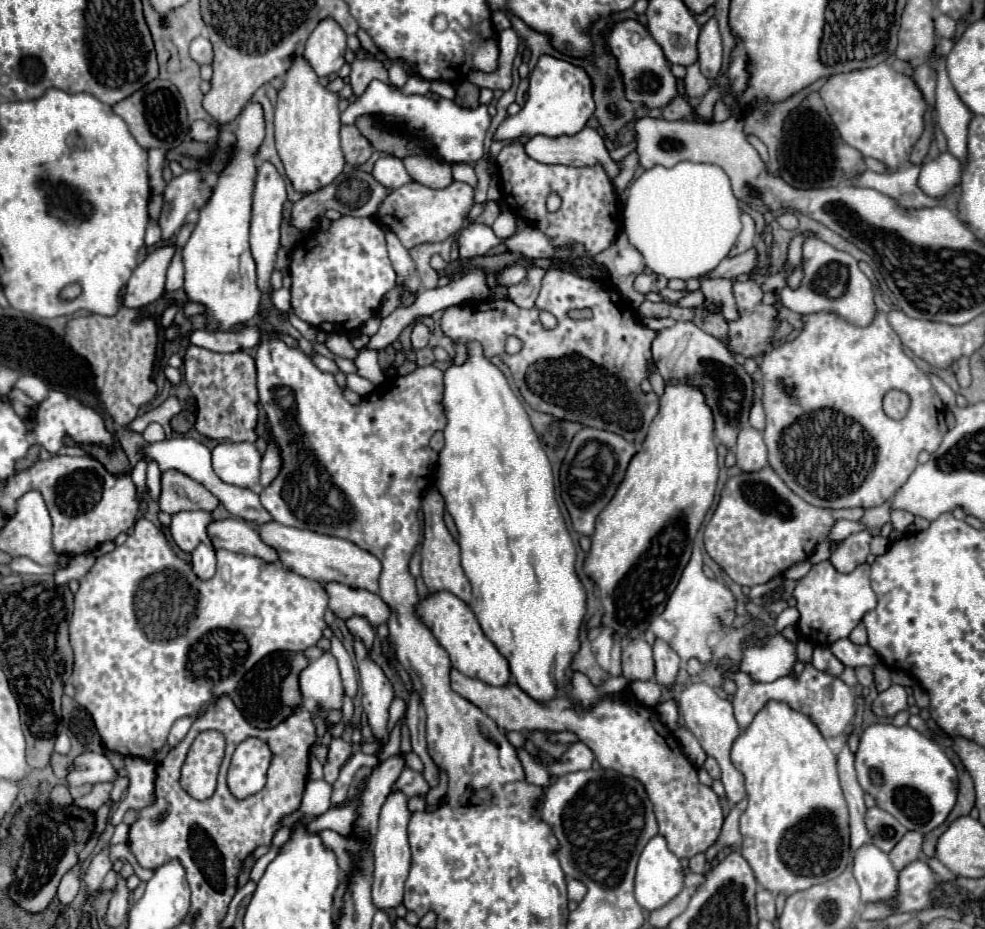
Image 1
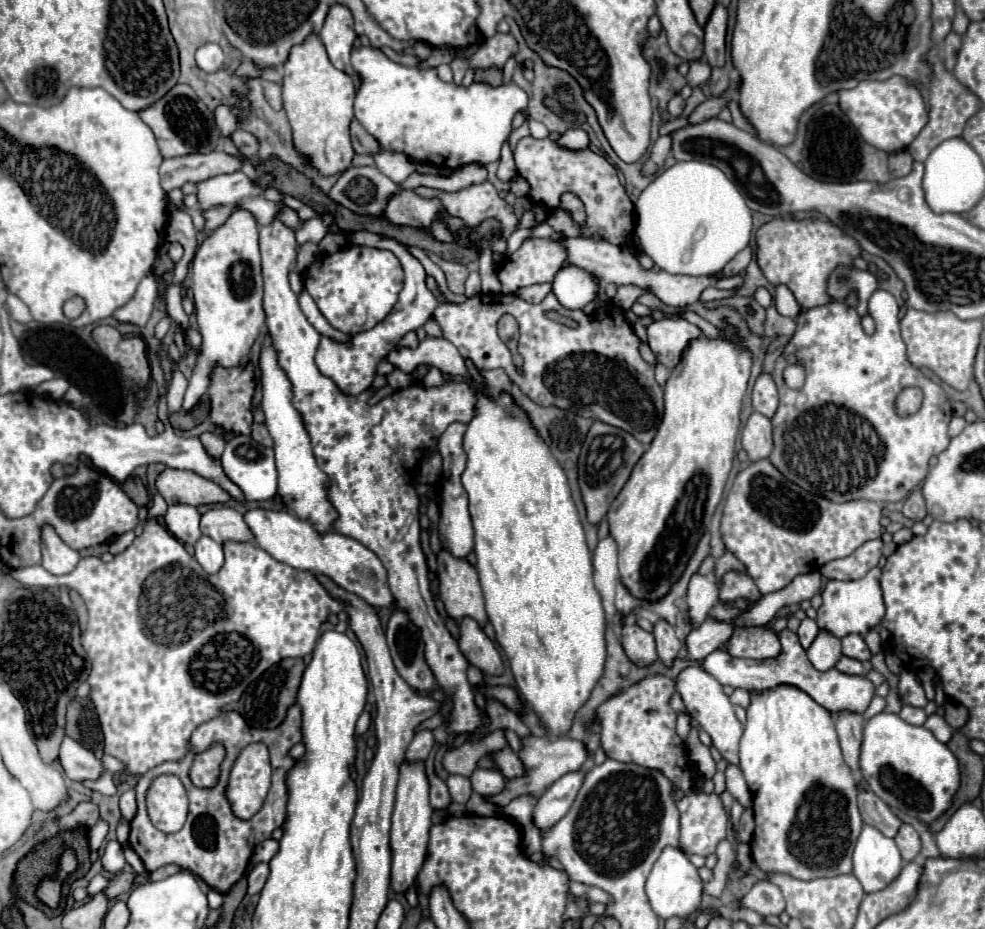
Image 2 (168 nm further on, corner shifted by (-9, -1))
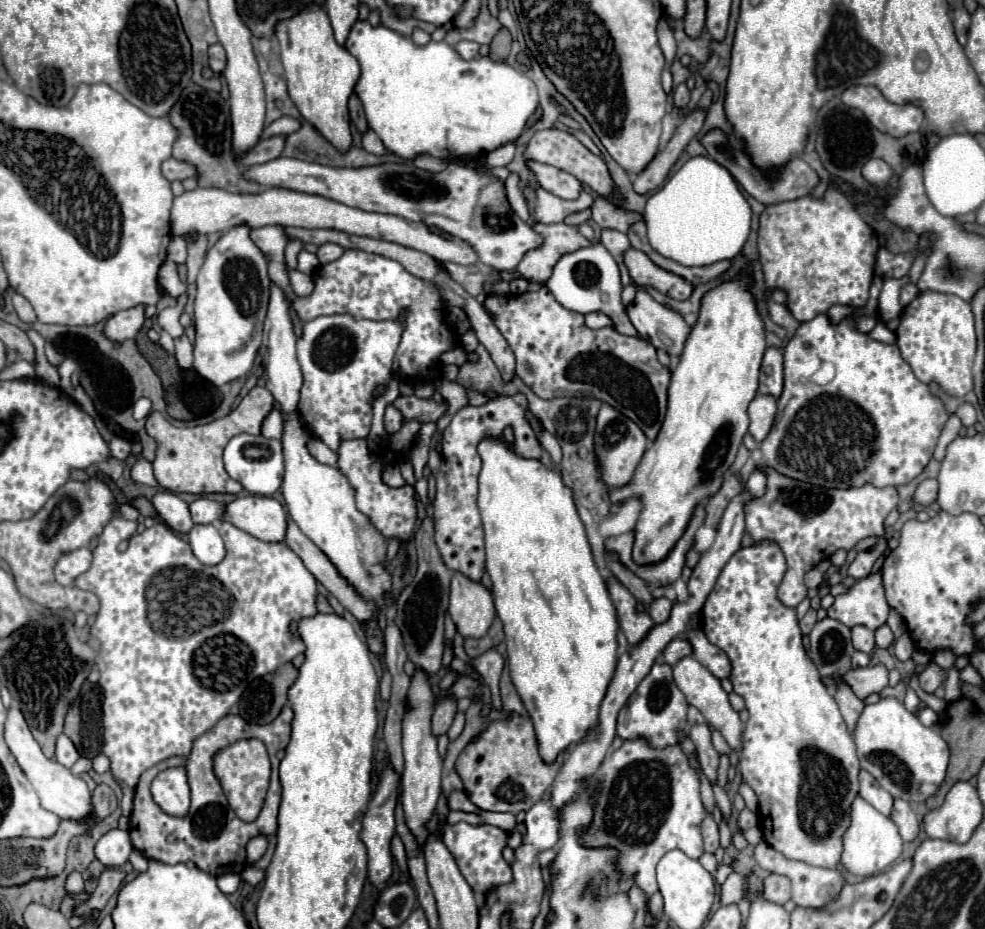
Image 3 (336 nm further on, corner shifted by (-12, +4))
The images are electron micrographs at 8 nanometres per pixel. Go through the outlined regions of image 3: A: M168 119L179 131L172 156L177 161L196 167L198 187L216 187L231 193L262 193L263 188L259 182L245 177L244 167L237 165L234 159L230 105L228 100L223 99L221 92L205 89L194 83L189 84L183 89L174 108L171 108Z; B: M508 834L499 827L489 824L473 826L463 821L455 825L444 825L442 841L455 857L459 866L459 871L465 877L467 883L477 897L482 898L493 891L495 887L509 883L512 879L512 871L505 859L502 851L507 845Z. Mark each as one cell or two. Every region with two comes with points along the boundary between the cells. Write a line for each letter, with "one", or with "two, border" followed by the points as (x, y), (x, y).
A: one
B: one

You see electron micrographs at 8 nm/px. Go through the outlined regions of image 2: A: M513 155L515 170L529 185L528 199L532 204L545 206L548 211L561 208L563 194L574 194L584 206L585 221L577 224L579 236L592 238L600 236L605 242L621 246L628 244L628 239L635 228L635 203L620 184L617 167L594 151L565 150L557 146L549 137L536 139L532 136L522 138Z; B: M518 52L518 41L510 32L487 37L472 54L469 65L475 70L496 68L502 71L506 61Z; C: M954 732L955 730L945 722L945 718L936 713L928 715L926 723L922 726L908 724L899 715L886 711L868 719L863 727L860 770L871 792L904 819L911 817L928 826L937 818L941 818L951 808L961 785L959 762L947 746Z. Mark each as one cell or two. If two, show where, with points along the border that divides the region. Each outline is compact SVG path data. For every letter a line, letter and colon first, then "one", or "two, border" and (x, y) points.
A: one
B: one
C: two, border (923, 724), (938, 740), (946, 744)

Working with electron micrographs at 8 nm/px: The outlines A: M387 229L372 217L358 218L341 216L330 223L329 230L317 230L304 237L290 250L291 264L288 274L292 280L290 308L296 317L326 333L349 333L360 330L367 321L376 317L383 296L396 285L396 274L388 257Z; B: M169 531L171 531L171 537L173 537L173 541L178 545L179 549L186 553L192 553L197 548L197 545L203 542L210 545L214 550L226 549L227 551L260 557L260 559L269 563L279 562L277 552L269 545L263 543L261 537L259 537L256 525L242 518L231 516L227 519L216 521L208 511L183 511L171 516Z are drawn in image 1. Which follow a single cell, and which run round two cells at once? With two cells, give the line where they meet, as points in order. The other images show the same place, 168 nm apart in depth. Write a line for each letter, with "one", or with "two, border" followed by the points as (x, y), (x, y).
A: one
B: two, border (214, 520), (206, 527), (207, 540), (210, 544)

